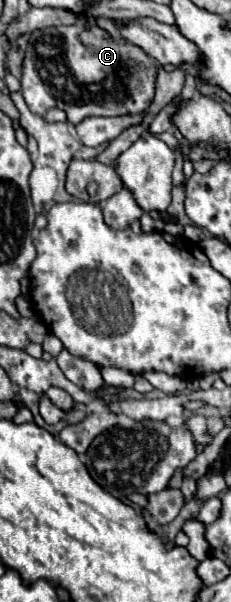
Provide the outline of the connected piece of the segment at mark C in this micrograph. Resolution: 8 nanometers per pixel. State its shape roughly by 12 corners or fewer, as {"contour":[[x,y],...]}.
{"contour":[[94,24],[32,32],[24,100],[72,124],[144,112],[154,60]]}

